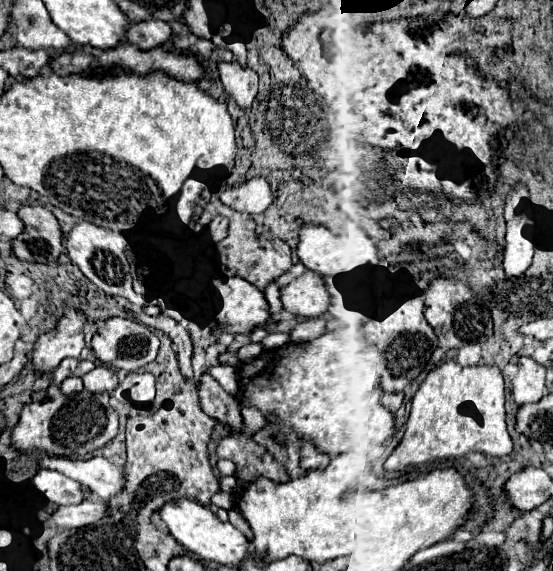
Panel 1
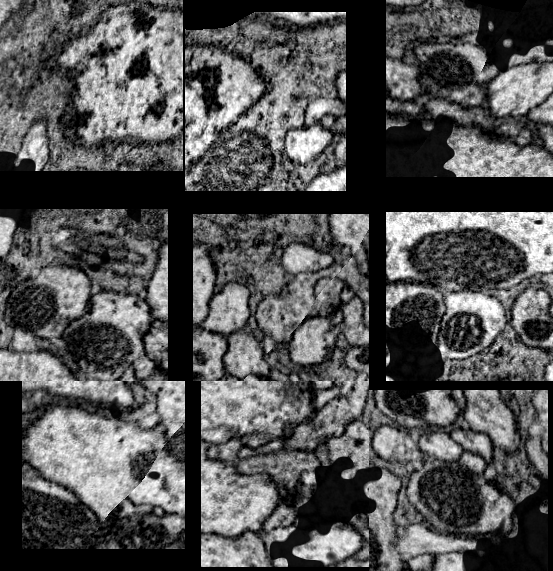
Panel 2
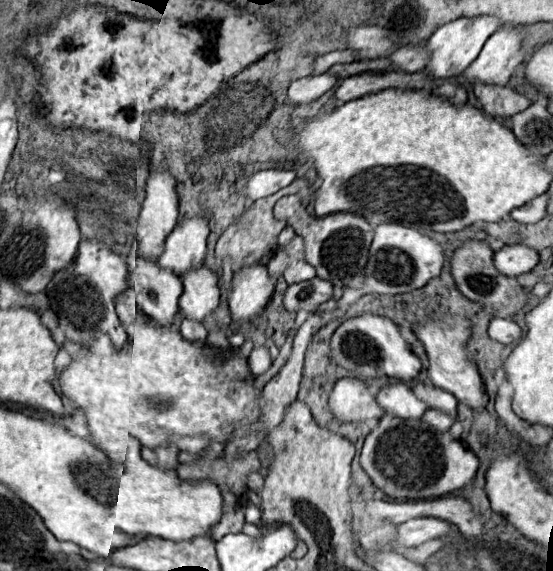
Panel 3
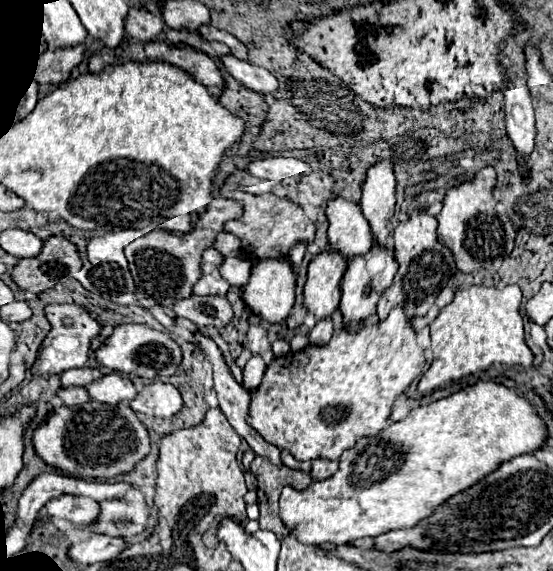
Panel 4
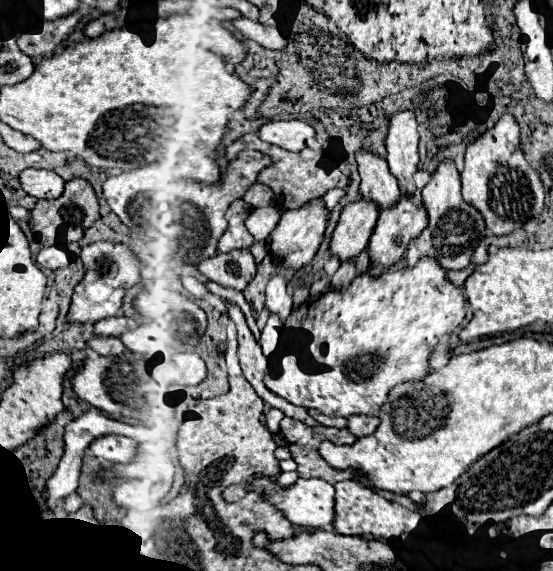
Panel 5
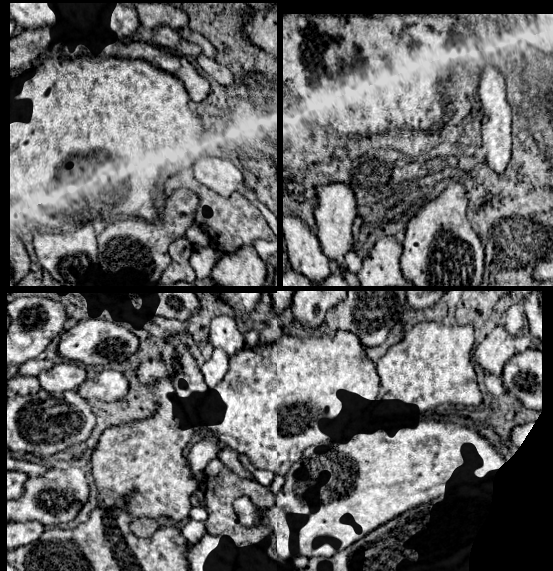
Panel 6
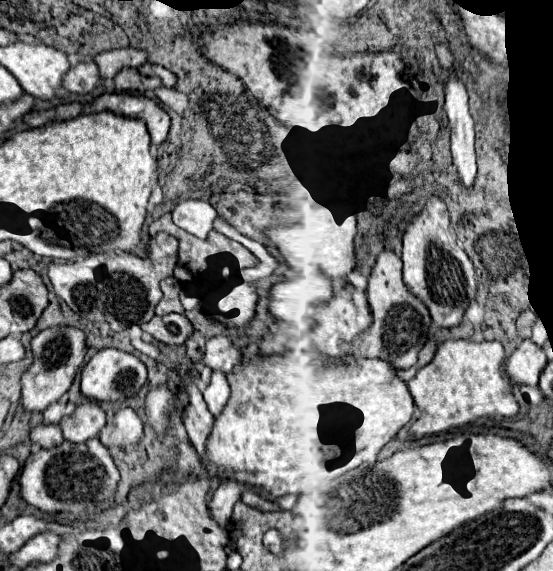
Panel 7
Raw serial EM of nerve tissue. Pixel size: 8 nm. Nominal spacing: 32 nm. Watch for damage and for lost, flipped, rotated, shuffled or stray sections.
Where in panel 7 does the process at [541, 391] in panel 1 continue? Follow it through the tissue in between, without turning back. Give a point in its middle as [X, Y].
[522, 368]

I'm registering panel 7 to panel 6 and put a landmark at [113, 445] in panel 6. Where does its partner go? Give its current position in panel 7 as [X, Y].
[142, 504]

